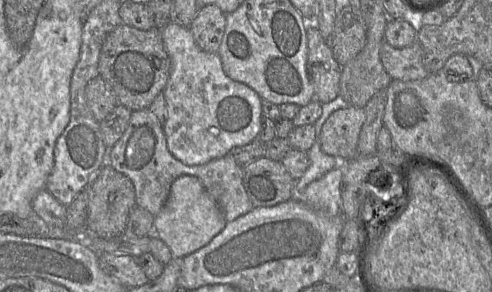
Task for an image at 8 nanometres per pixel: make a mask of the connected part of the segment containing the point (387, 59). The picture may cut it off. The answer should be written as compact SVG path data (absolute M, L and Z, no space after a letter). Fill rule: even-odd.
M383 40L380 59L392 80L417 81L430 75L424 67L423 49L418 41L404 48L394 48Z

